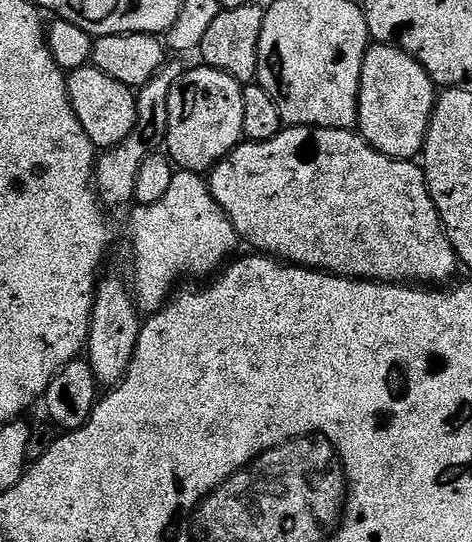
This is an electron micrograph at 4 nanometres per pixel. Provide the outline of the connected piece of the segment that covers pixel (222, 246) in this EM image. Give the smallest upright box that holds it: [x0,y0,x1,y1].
[132,172,238,314]

